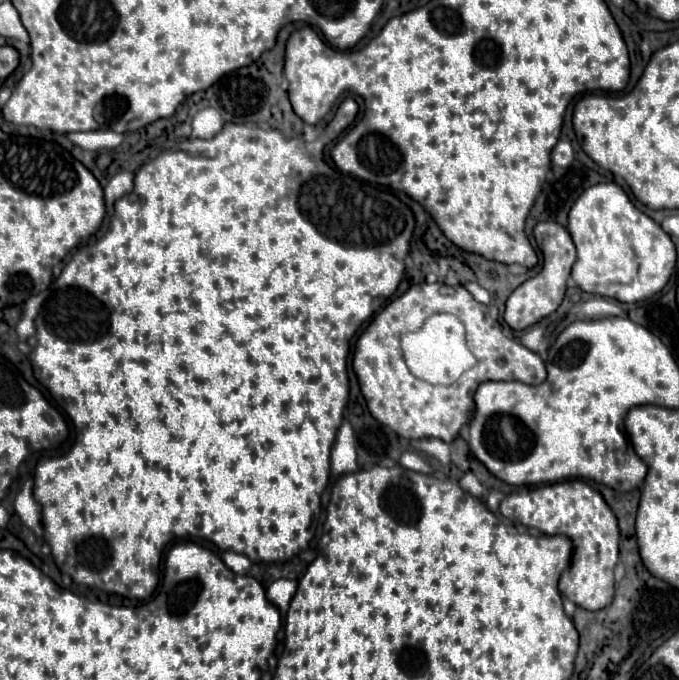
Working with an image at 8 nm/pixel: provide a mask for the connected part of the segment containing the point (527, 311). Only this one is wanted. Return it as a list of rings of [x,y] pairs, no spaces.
[[[539,222],[533,230],[533,236],[535,236],[537,246],[541,248],[541,254],[543,254],[543,268],[533,280],[523,282],[519,288],[513,290],[513,294],[507,300],[507,310],[503,314],[504,321],[517,332],[529,328],[531,324],[537,324],[541,318],[545,318],[545,316],[549,316],[551,312],[557,310],[557,306],[561,304],[561,300],[565,296],[571,266],[577,258],[575,244],[573,244],[567,228],[563,228],[561,224],[557,224],[557,222]]]

